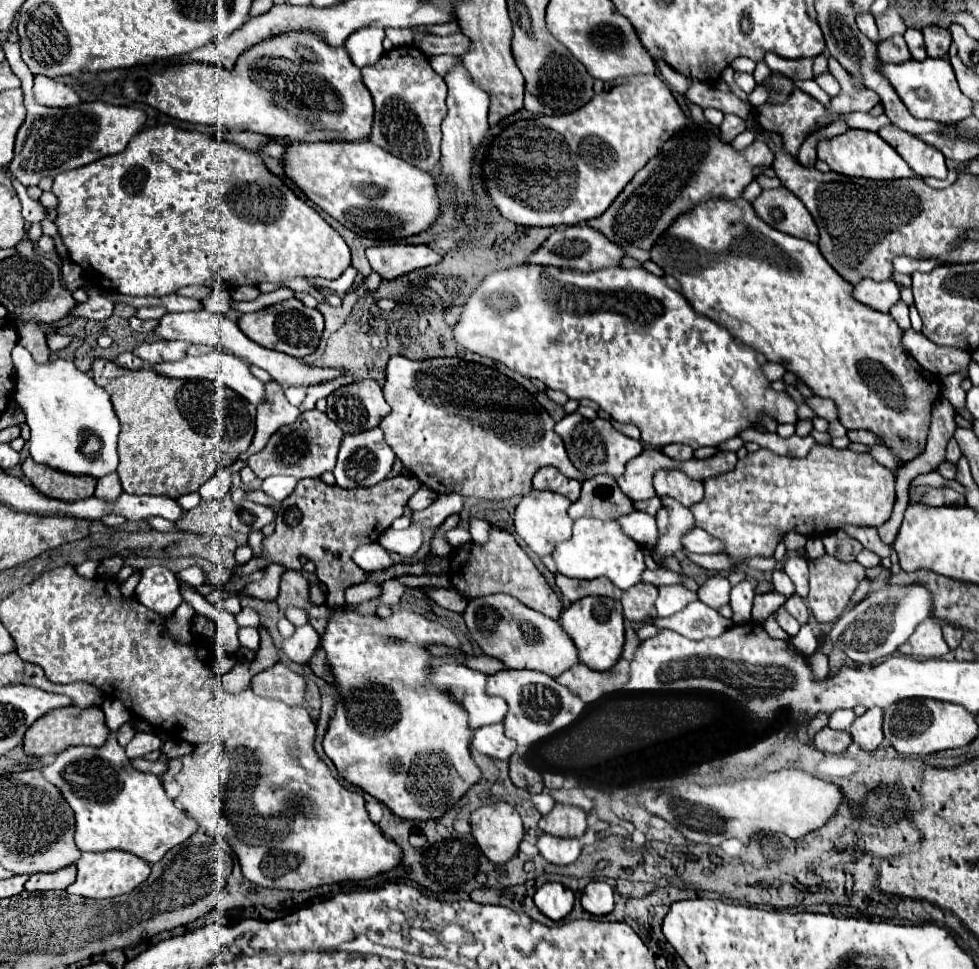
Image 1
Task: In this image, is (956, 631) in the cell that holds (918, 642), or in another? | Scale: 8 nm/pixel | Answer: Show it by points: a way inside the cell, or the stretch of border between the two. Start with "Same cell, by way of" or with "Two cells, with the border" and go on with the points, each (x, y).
Two cells, with the border (941, 621), (943, 635), (946, 639), (946, 644), (948, 644), (949, 646), (949, 649)

